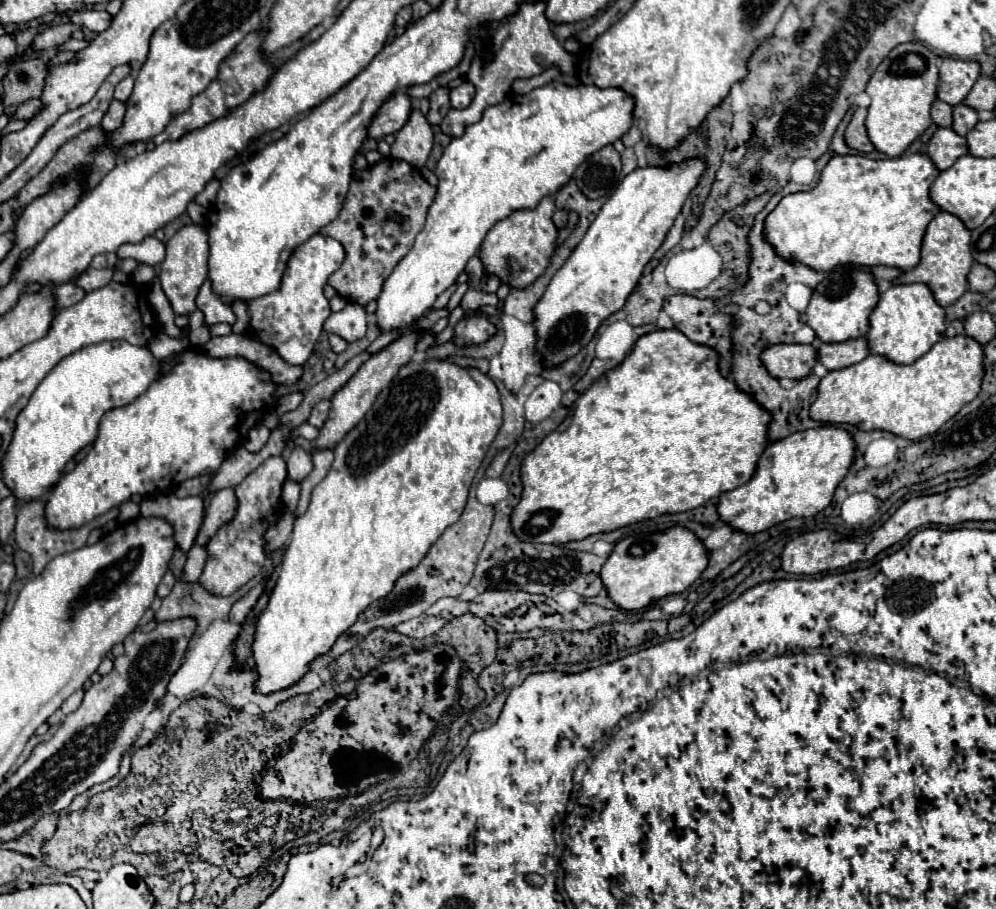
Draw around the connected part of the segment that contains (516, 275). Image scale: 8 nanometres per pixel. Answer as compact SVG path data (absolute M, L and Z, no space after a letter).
M545 196L533 210L515 210L505 220L499 220L485 236L481 244L481 260L489 274L497 274L501 282L507 282L515 288L523 288L531 284L535 278L543 274L549 264L551 254L555 252L557 228L551 222L555 212L553 196Z

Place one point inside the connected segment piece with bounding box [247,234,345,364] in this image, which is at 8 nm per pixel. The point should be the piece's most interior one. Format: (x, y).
(290, 319)

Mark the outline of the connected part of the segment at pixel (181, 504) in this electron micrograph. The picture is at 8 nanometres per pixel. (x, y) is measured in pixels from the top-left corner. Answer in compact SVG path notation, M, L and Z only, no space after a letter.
M159 494L159 498L147 498L141 504L141 516L165 516L173 526L175 526L175 534L177 534L177 544L183 552L189 552L189 548L195 542L199 524L203 520L203 500L199 496L187 496L187 498L179 498L175 494Z

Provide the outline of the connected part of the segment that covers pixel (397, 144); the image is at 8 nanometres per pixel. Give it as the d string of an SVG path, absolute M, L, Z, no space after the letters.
M415 108L411 110L409 122L395 134L395 142L391 144L391 156L405 160L413 168L423 168L431 148L433 130L427 118Z

